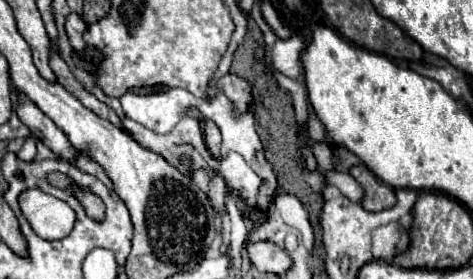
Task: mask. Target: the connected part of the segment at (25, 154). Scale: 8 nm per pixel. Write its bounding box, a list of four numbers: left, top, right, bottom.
[17,137,37,161]

